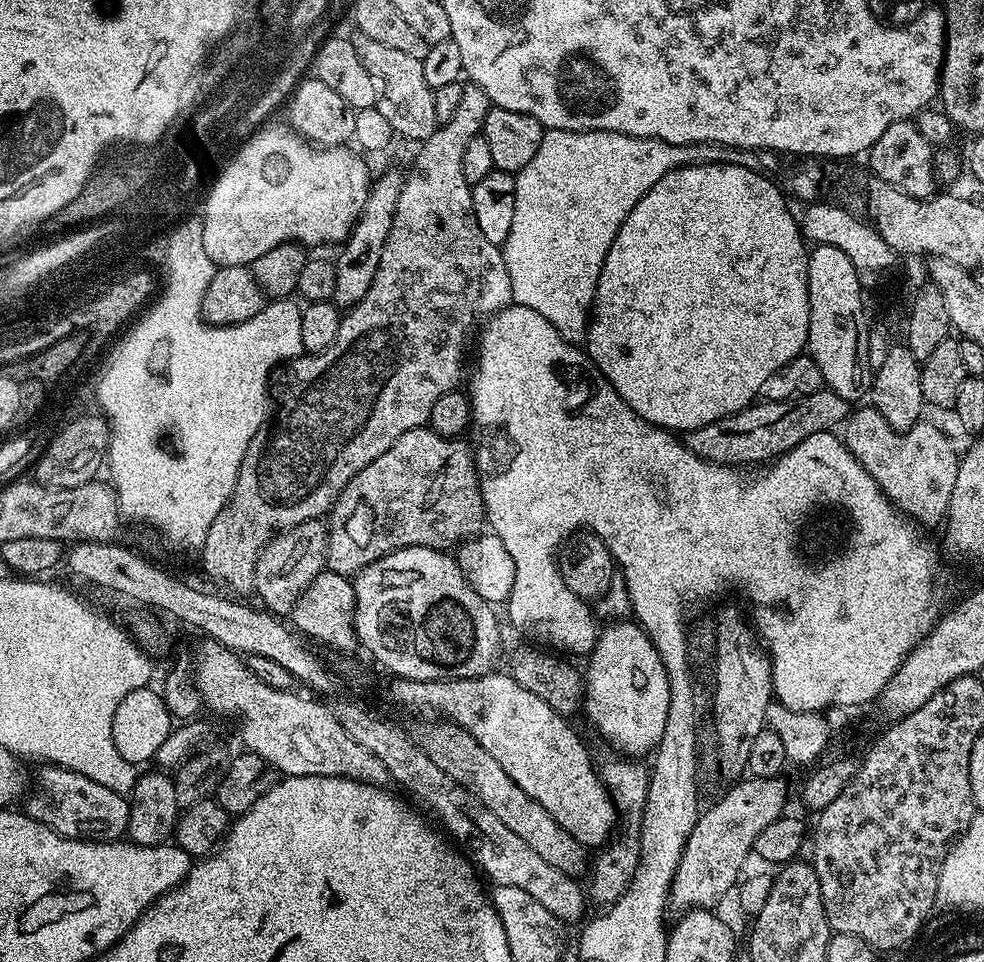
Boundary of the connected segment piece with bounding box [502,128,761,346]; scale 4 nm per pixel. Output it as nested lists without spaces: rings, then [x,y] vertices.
[[[557,128],[547,129],[542,138],[542,146],[538,146],[534,158],[530,158],[530,162],[526,162],[526,166],[521,172],[515,173],[514,222],[510,225],[510,234],[506,234],[506,242],[502,246],[504,261],[506,262],[506,274],[510,274],[510,290],[512,291],[513,301],[522,306],[530,306],[530,310],[542,314],[542,318],[546,318],[546,322],[550,322],[550,326],[554,326],[554,330],[558,330],[558,334],[562,334],[562,338],[566,338],[571,344],[583,345],[588,334],[590,309],[596,298],[598,278],[602,274],[606,254],[610,250],[622,222],[626,222],[630,210],[634,210],[634,206],[638,206],[638,202],[642,202],[642,198],[651,190],[654,182],[658,182],[658,178],[662,178],[670,169],[686,164],[737,164],[738,166],[759,169],[761,167],[760,156],[761,153],[756,150],[725,148],[722,144],[671,144],[654,138],[644,140],[640,136],[631,136],[621,132],[607,132],[606,130],[575,132],[574,130],[558,130]]]

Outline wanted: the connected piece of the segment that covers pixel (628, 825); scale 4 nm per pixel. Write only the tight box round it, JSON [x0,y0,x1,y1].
[586,754,650,906]

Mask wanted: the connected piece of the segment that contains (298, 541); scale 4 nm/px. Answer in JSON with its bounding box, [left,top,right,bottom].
[254,520,328,617]

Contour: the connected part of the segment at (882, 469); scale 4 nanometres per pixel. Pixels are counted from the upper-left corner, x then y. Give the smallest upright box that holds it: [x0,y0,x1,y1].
[842,406,960,525]

